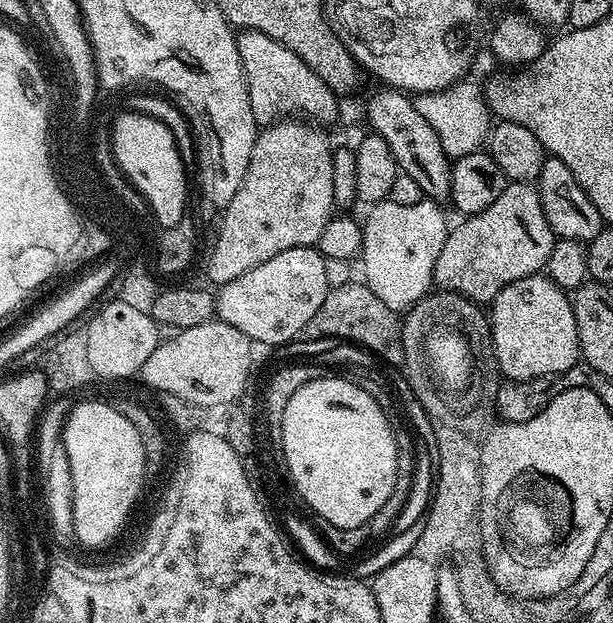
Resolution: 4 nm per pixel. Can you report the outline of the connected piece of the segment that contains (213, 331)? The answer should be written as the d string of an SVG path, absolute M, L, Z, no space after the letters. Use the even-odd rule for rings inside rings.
M221 320L196 324L182 330L180 336L172 340L159 341L152 356L148 356L145 385L158 390L162 396L172 390L174 395L182 394L183 397L194 399L199 408L218 406L227 398L240 394L242 379L252 366L250 349L250 338L244 336L240 328L232 328L232 324Z

